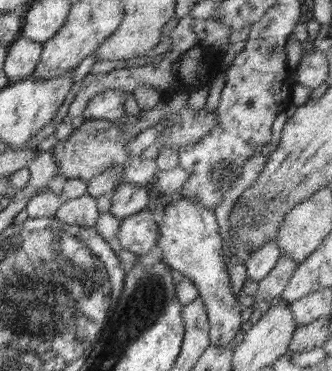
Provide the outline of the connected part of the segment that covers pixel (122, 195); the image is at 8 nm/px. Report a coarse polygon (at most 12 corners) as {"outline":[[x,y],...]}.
{"outline":[[120,184],[108,210],[117,219],[149,204],[149,186]]}

